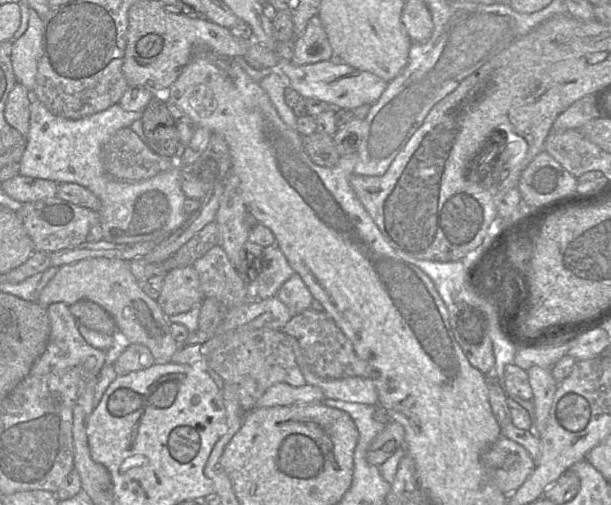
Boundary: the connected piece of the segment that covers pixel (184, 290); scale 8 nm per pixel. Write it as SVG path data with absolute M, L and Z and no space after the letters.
M192 266L174 268L163 276L163 287L156 300L167 317L189 311L205 299L197 272Z

